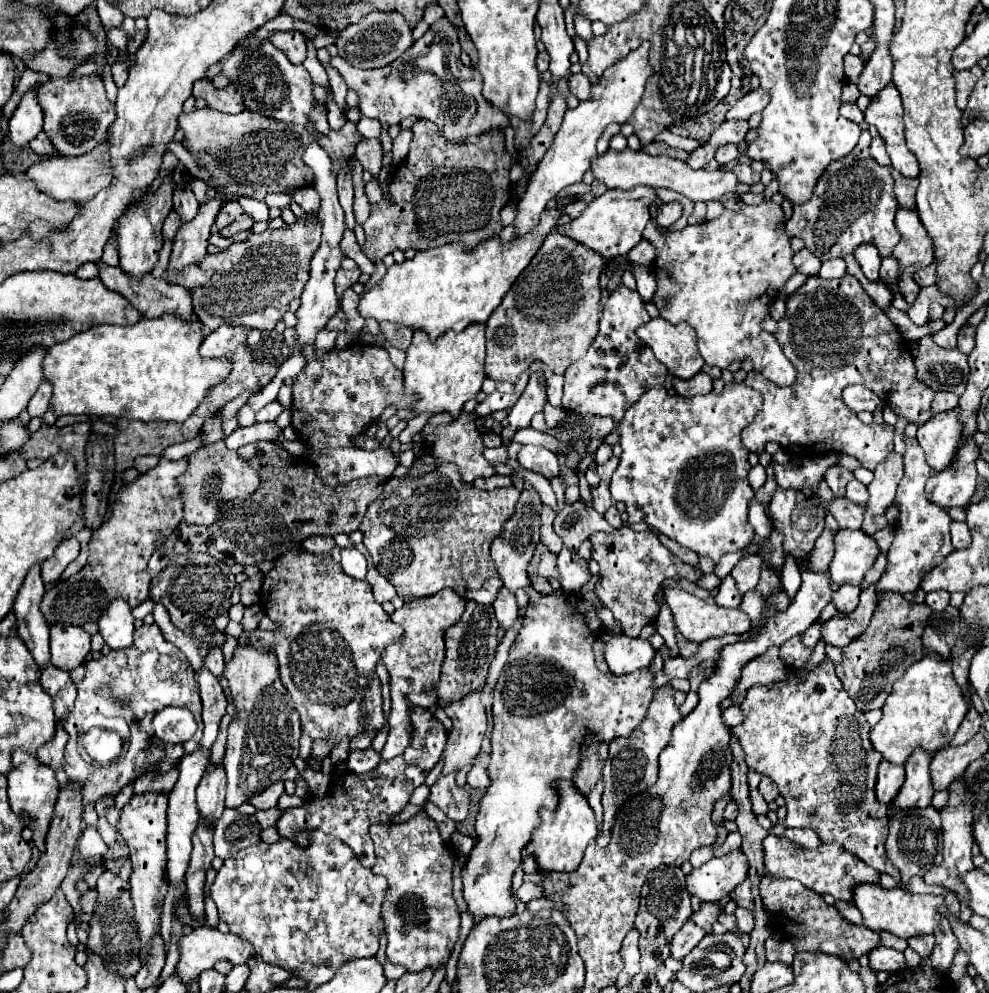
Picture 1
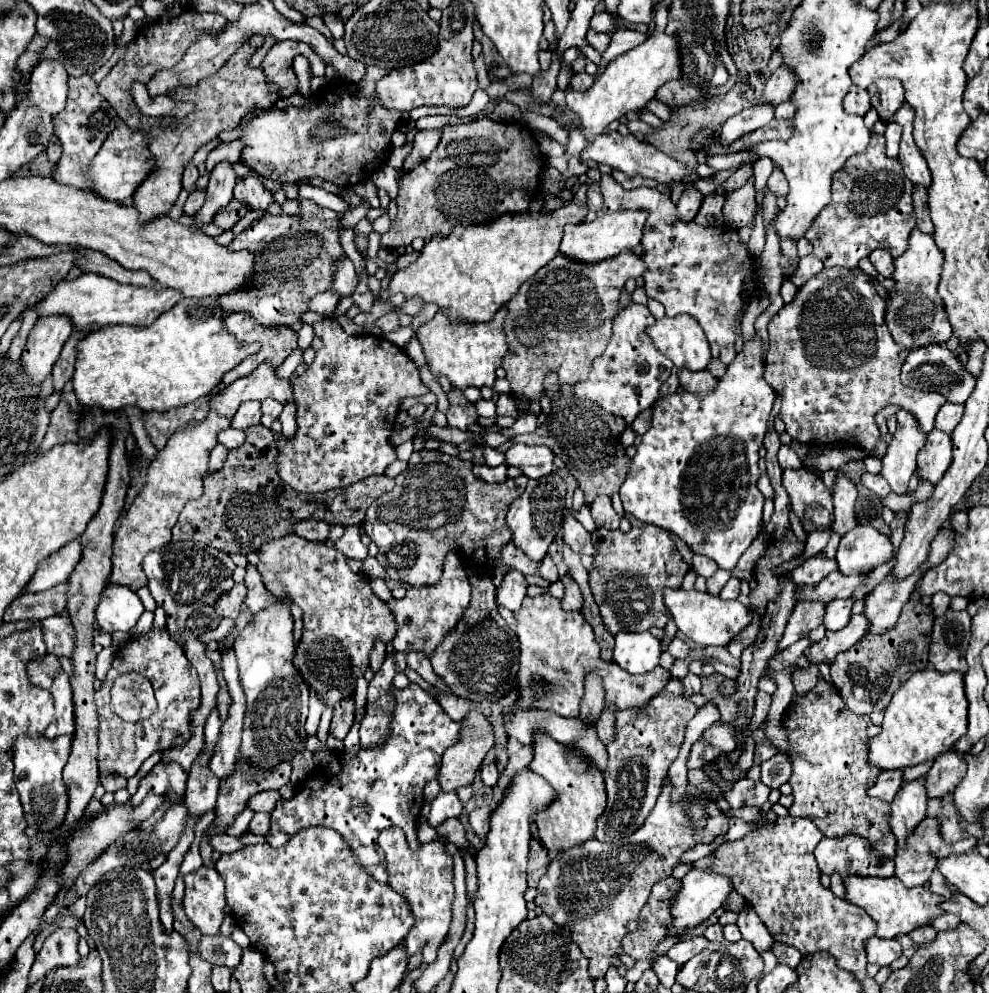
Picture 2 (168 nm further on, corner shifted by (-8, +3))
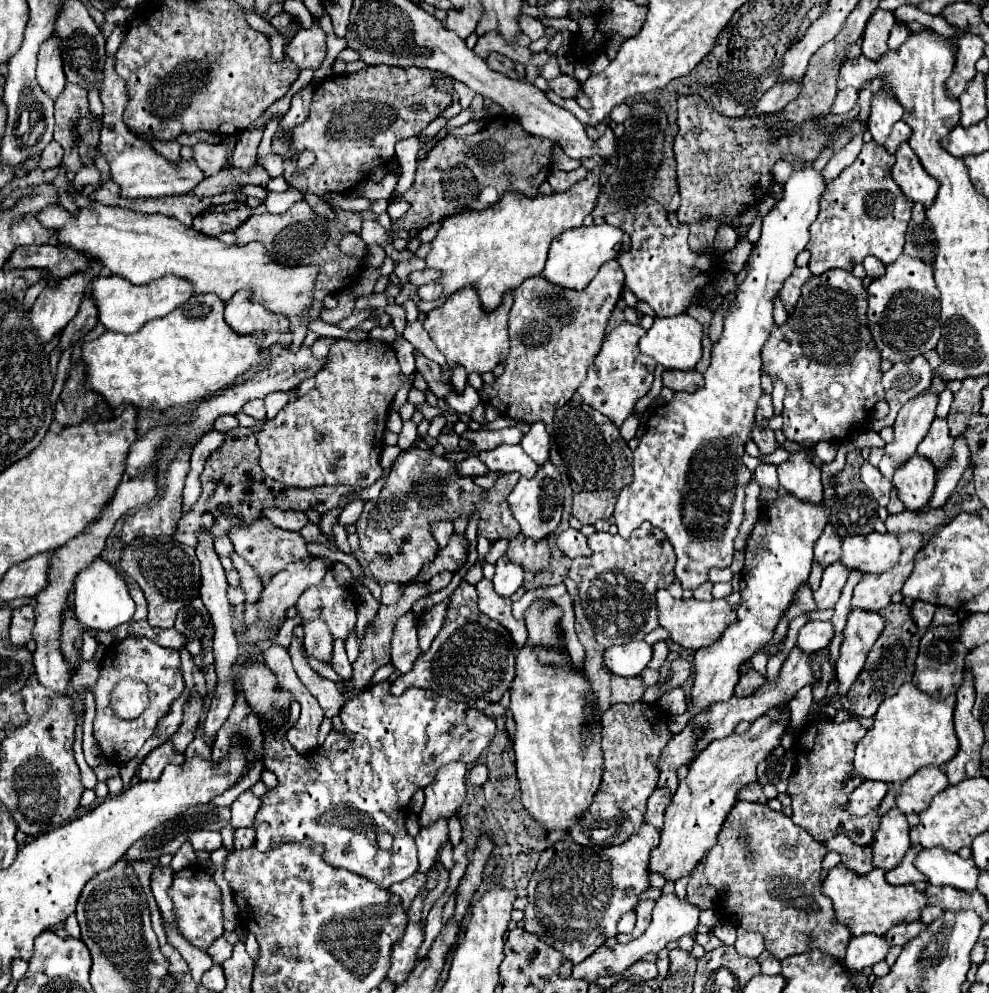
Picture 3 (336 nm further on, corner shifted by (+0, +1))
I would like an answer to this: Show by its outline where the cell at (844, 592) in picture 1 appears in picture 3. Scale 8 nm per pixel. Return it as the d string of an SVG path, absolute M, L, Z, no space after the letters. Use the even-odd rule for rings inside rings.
M807 622L797 636L797 648L801 648L801 652L809 654L809 652L817 652L821 648L825 648L829 644L829 640L833 638L833 626L831 622Z

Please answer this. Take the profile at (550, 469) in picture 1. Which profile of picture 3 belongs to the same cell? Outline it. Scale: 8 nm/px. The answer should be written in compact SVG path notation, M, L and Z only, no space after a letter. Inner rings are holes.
M519 444L515 446L499 446L489 452L481 452L479 458L487 464L491 472L519 472L521 476L529 478L535 476L537 464L529 458Z

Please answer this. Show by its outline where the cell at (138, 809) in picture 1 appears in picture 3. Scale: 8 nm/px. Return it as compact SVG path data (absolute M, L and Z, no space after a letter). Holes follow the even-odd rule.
M165 742L145 756L143 764L139 766L139 778L157 780L167 764L183 764L183 762L185 762L185 756L173 748L173 742Z

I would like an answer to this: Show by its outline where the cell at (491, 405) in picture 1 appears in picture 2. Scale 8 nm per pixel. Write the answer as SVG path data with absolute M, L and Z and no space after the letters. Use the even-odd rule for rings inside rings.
M479 400L475 404L475 408L477 408L477 414L479 416L485 416L485 418L495 418L497 416L495 414L495 402L493 400Z

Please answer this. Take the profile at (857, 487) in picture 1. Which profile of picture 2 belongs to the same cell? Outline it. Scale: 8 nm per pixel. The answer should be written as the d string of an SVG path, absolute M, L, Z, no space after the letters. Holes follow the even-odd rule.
M863 474L861 476L861 484L865 486L865 488L869 488L871 492L875 492L879 498L885 498L891 490L889 490L889 484L879 476L879 474Z

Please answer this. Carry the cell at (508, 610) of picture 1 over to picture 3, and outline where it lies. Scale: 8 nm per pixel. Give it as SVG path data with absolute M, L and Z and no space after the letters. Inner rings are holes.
M501 556L495 564L497 572L495 572L495 578L493 578L493 584L495 584L495 590L501 594L501 596L511 596L515 594L521 584L523 584L523 568L519 564L513 564L507 556Z

